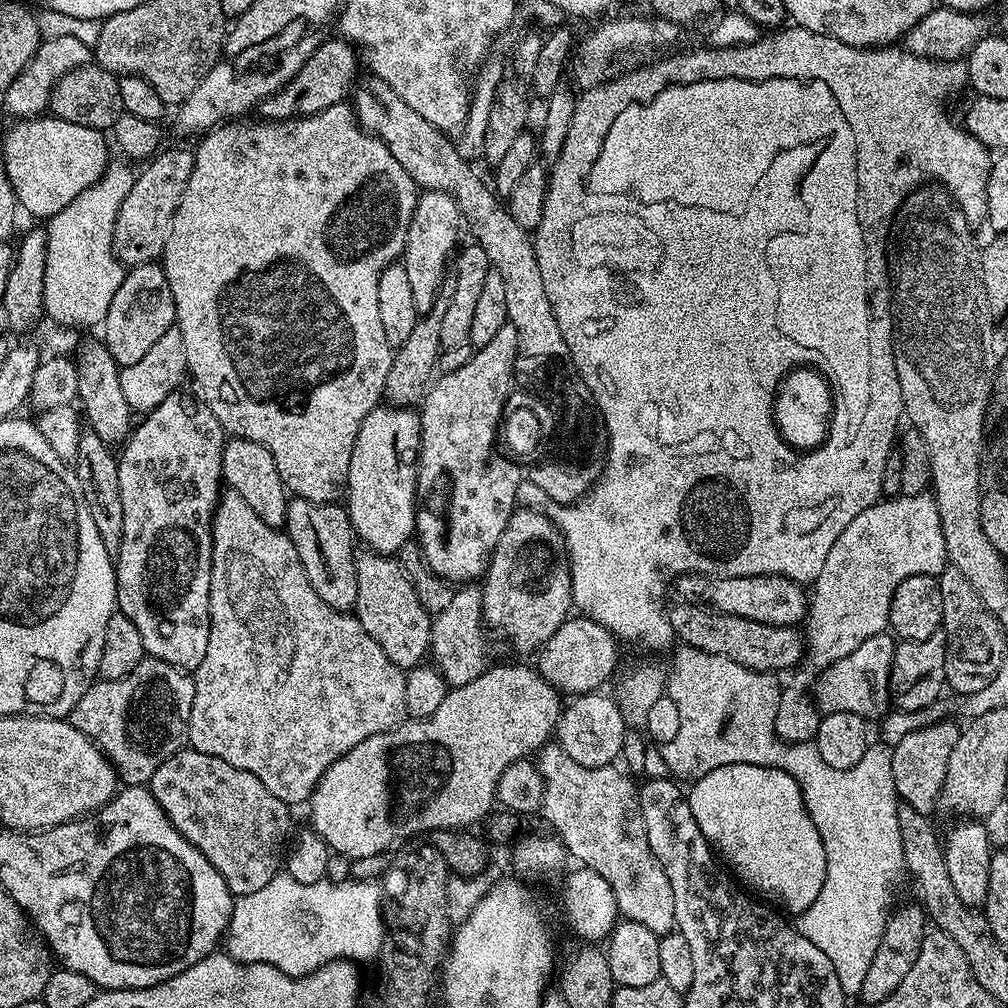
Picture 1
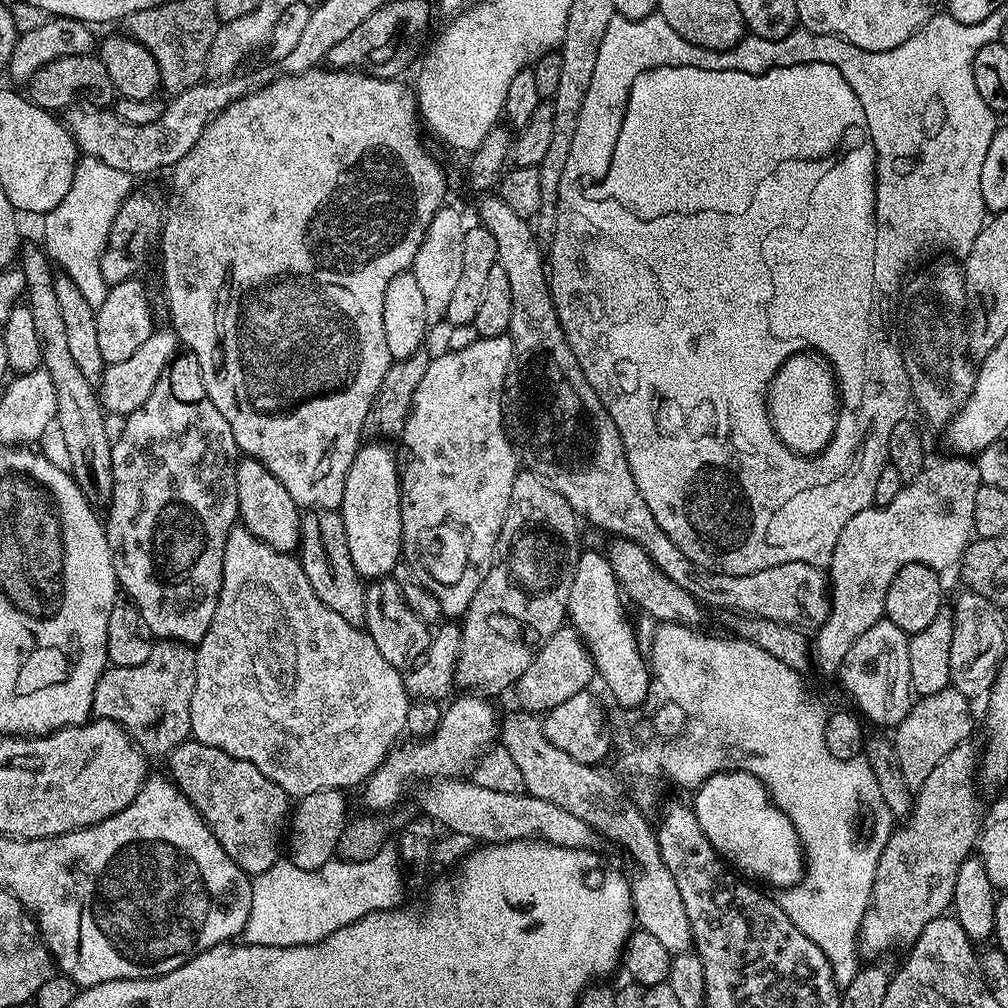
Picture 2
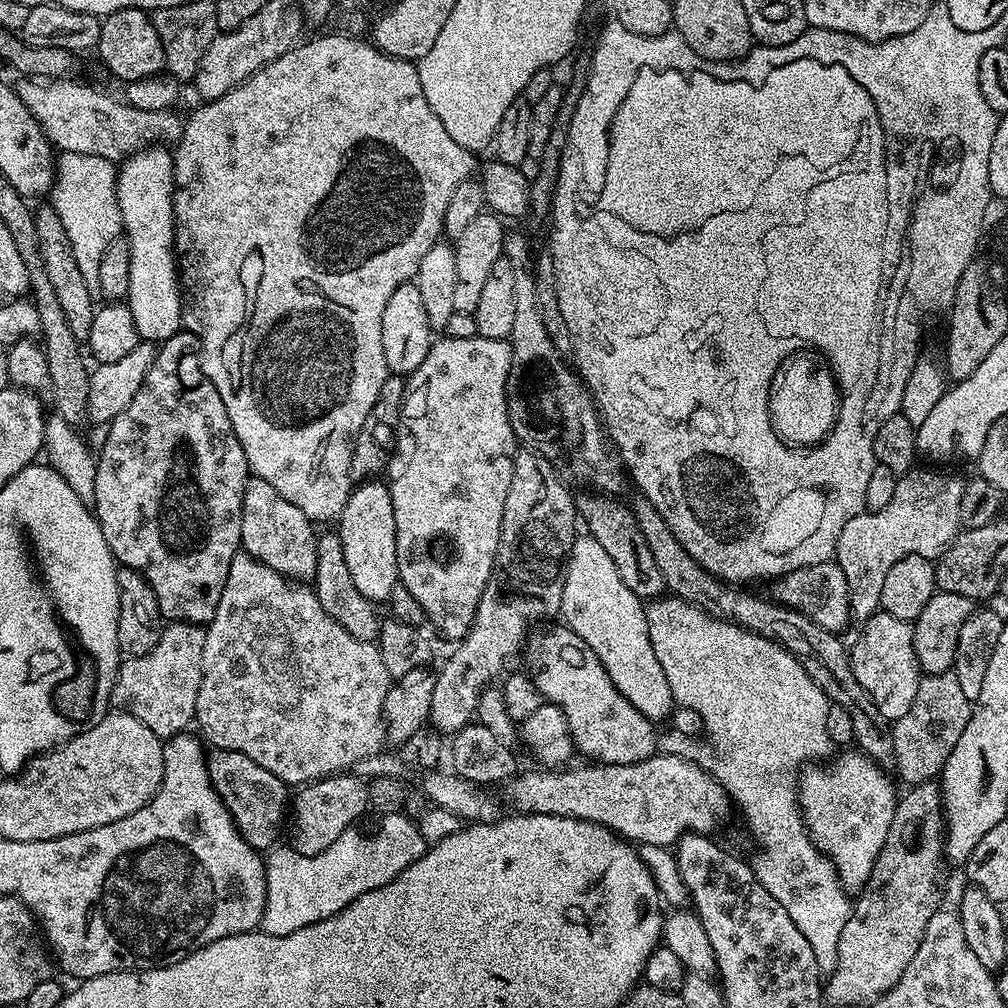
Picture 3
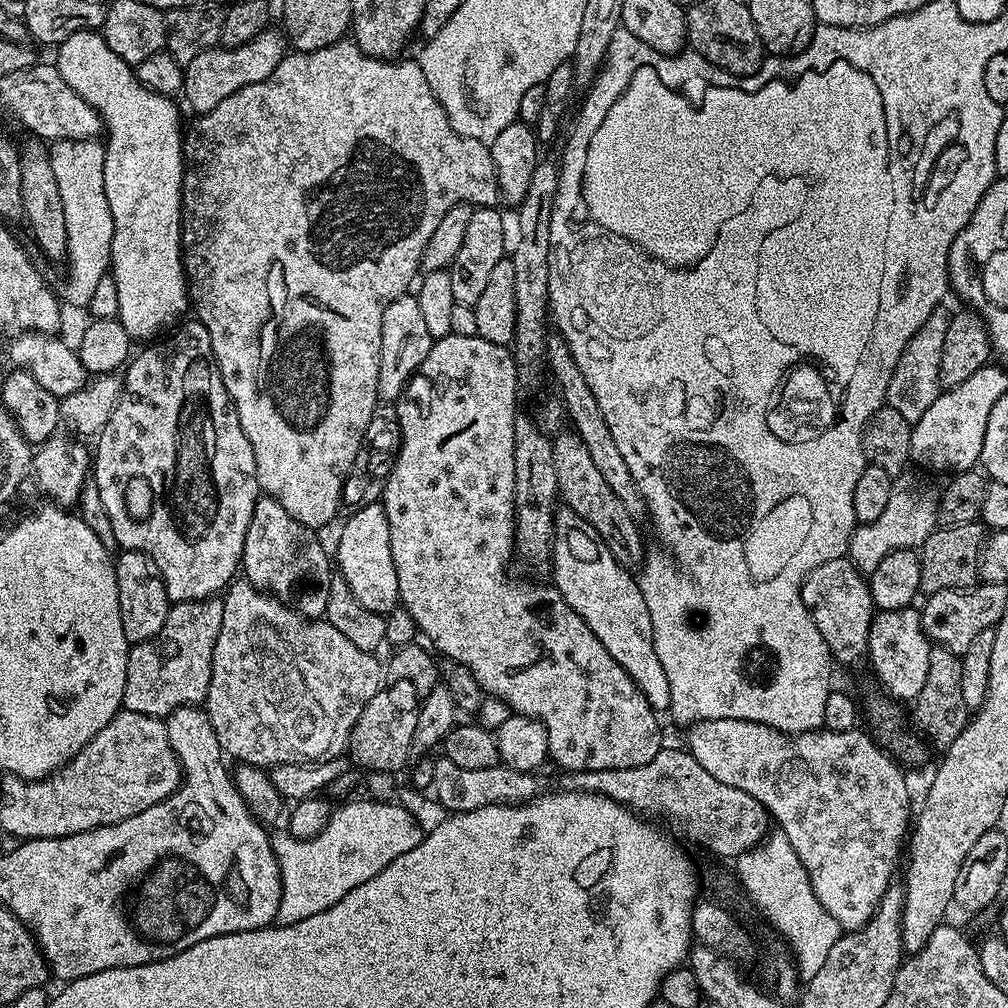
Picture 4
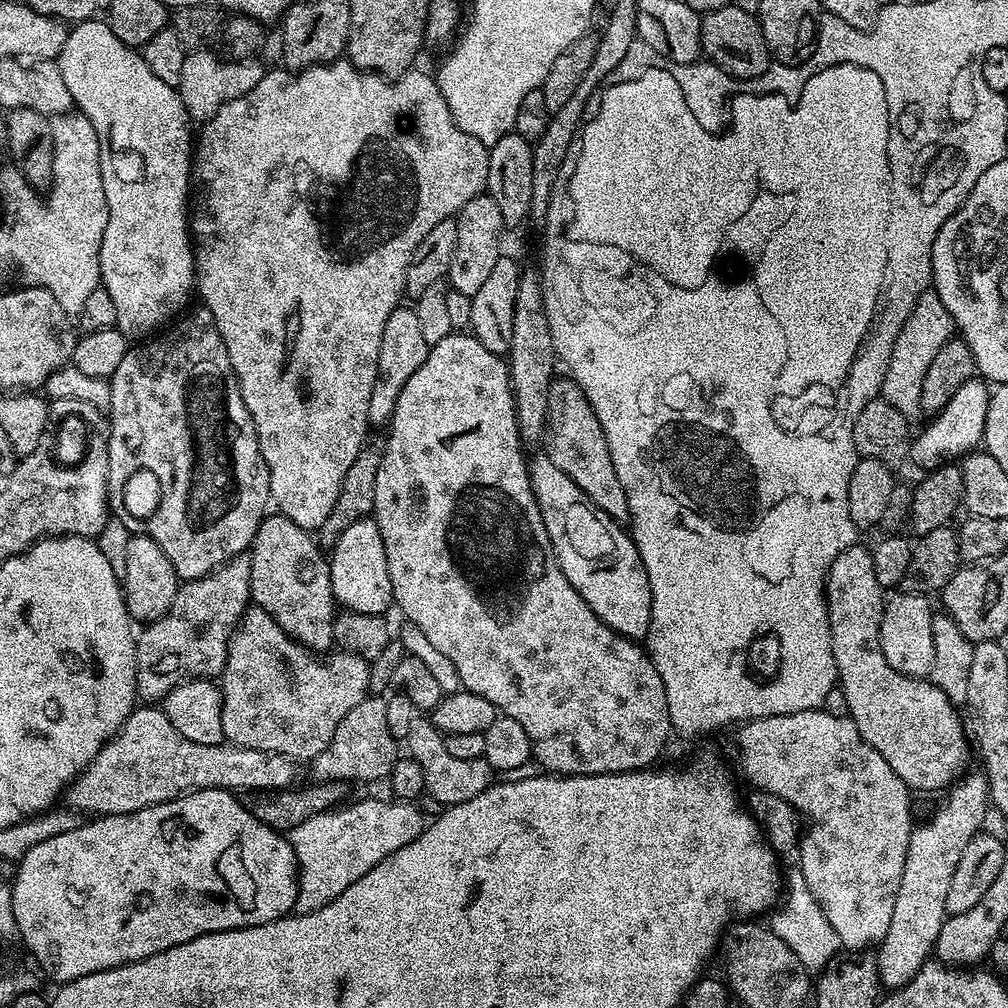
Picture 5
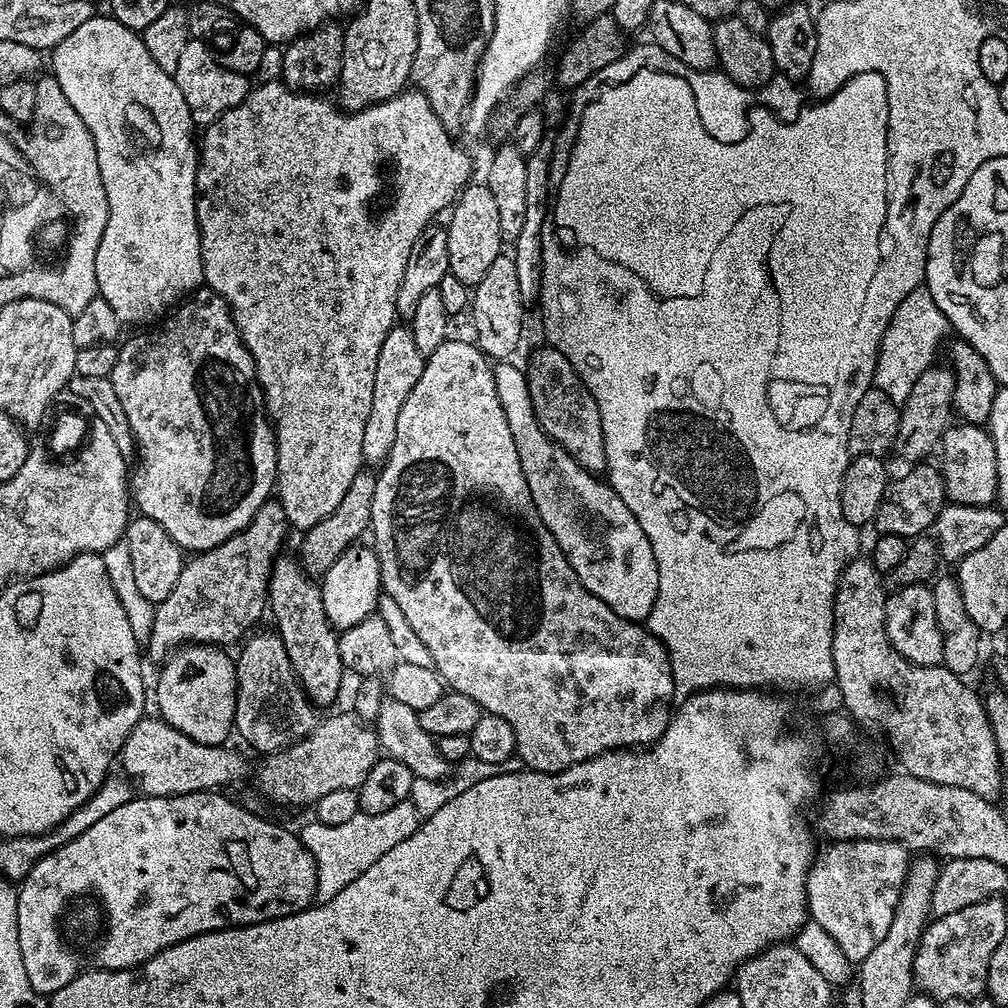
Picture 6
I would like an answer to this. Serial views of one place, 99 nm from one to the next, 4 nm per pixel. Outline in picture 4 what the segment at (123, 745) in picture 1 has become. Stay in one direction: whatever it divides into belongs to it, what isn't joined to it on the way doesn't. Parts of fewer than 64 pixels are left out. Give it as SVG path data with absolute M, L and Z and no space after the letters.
M220 598L173 603L168 609L166 622L162 630L158 630L156 637L129 647L128 659L136 664L136 672L140 672L140 664L144 664L148 672L144 672L144 680L140 680L140 684L132 684L132 668L126 666L124 708L127 711L167 718L179 708L203 705L208 691L200 688L200 692L192 692L192 688L184 684L184 680L196 680L196 672L192 672L192 676L184 676L184 672L172 672L172 680L168 680L168 692L164 692L160 668L152 668L152 664L208 664L208 656L214 658L214 642L218 642L218 630L222 630L223 606L224 601Z

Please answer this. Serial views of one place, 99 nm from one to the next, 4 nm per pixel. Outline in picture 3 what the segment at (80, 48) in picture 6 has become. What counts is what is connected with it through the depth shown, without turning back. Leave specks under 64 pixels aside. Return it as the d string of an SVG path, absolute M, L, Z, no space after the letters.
M149 146L135 152L119 165L116 174L116 197L118 210L124 223L122 232L126 237L126 247L130 250L130 290L126 297L128 309L134 314L134 326L141 341L163 342L169 340L182 328L182 293L178 279L176 258L176 223L172 213L172 195L176 189L172 152L164 146Z

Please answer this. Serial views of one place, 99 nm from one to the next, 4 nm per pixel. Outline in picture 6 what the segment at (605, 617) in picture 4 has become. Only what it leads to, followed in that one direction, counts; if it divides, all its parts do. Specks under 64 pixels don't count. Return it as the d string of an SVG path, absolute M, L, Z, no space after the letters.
M497 363L492 373L498 386L498 400L502 402L502 410L510 422L510 435L514 437L514 446L518 450L518 462L522 462L522 474L526 474L526 486L530 486L530 494L534 498L534 506L538 506L542 522L548 527L550 534L554 534L574 574L578 574L582 586L586 586L586 590L590 590L594 598L602 598L602 602L606 602L606 606L610 606L610 610L614 610L614 614L622 618L637 622L647 621L658 598L658 566L654 562L654 550L650 550L650 538L642 534L638 518L630 514L630 506L626 506L626 502L618 498L611 484L578 466L578 462L574 462L569 452L562 450L562 446L558 446L544 433L534 414L525 369L512 363Z

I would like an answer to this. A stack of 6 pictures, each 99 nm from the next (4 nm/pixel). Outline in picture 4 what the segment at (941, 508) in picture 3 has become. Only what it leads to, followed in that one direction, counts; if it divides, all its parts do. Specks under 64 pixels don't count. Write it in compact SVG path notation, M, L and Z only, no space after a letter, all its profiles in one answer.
M901 471L900 475L893 479L890 499L886 501L886 510L882 510L882 515L874 518L874 522L866 522L852 531L847 557L860 572L871 574L874 566L878 566L878 562L882 562L882 558L886 558L886 554L894 550L919 549L938 526L939 487L936 488L928 479L908 471Z

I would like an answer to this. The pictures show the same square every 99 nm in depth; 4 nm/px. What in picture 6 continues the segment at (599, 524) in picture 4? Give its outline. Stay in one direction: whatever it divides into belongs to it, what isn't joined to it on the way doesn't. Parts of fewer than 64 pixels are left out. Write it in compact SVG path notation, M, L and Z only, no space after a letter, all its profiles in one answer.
M543 346L526 363L526 375L528 377L528 389L530 398L534 406L534 414L542 426L542 430L549 436L554 443L562 446L562 450L569 452L587 472L600 474L607 469L606 462L606 442L602 438L602 414L598 414L598 402L594 402L594 394L586 390L582 378L570 366L567 358L561 354L558 349L551 346Z

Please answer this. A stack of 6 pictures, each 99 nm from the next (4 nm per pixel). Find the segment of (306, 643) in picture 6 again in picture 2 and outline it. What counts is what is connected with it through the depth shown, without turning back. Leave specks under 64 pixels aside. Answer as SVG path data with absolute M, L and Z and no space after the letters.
M251 458L241 459L237 463L236 485L240 511L238 520L243 528L250 530L254 538L266 542L266 546L274 550L295 553L300 547L302 509L294 502L294 498L290 498L286 486L282 486L282 482L278 482L278 478L274 478L274 474L270 474L270 470L262 466L262 462Z

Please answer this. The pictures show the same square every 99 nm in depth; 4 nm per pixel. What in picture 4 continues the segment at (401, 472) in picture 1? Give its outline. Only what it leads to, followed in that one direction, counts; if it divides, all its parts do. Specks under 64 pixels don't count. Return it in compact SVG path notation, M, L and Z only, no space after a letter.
M377 502L365 504L351 515L340 532L336 552L334 548L335 567L366 610L387 614L400 604L400 591L398 574L394 574L394 558L390 554L390 522L386 522L386 510L383 503Z

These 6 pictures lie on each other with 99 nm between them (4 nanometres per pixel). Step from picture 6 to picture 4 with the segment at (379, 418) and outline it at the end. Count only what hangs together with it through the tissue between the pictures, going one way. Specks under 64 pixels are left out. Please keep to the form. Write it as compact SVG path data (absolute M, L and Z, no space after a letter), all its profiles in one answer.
M415 295L399 296L394 302L390 302L390 306L386 306L382 314L382 354L378 366L378 394L381 401L399 401L408 381L422 366L422 362L426 362L426 354L430 354L433 343Z

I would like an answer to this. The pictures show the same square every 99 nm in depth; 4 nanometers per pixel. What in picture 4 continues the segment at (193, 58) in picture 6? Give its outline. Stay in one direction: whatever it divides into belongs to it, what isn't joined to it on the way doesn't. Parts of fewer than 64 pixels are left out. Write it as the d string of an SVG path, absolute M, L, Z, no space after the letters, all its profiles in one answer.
M266 30L258 34L250 42L237 48L217 46L198 54L184 68L183 99L188 99L188 104L193 108L193 113L199 114L214 110L218 102L230 98L242 86L254 86L254 82L262 82L274 74L278 62L282 62L286 55L286 36L283 31Z

